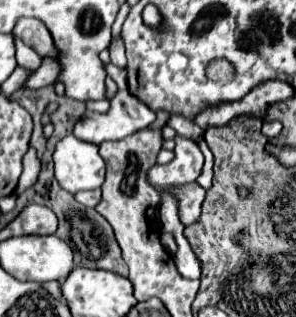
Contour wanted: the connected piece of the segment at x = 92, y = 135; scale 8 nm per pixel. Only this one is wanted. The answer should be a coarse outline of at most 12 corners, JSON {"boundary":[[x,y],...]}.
{"boundary":[[119,90],[105,114],[85,112],[73,134],[119,140],[155,122],[155,112]]}

